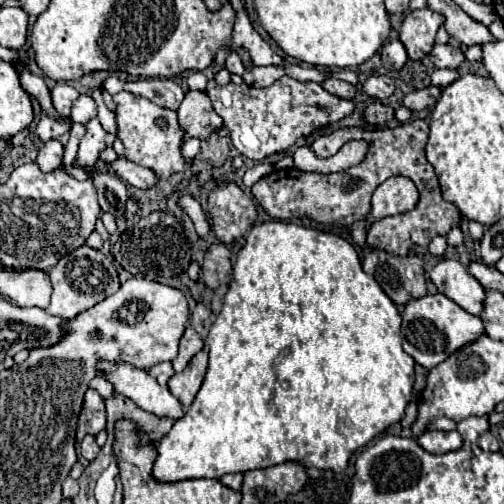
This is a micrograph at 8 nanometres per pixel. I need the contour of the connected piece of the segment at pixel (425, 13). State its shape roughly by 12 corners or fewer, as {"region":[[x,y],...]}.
{"region":[[424,8],[410,12],[400,42],[412,60],[430,54],[444,16]]}

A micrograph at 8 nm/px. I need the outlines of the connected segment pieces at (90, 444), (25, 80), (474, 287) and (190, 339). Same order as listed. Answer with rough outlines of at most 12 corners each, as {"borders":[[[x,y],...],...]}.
{"borders":[[[86,436],[80,442],[80,452],[86,460],[98,456],[94,436]],[[16,66],[22,86],[40,102],[44,114],[60,120],[52,110],[50,92],[40,76]],[[440,260],[430,280],[440,294],[480,316],[484,288],[462,262]],[[192,324],[180,340],[180,352],[172,360],[176,372],[204,348]]]}

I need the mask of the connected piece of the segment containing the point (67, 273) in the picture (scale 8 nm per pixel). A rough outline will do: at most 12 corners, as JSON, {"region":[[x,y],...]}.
{"region":[[90,246],[50,270],[46,314],[74,320],[112,296],[118,274]]}

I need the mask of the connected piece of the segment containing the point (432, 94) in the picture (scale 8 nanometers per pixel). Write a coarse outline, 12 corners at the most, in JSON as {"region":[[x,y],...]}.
{"region":[[428,86],[406,94],[402,104],[412,112],[432,108],[440,88]]}

